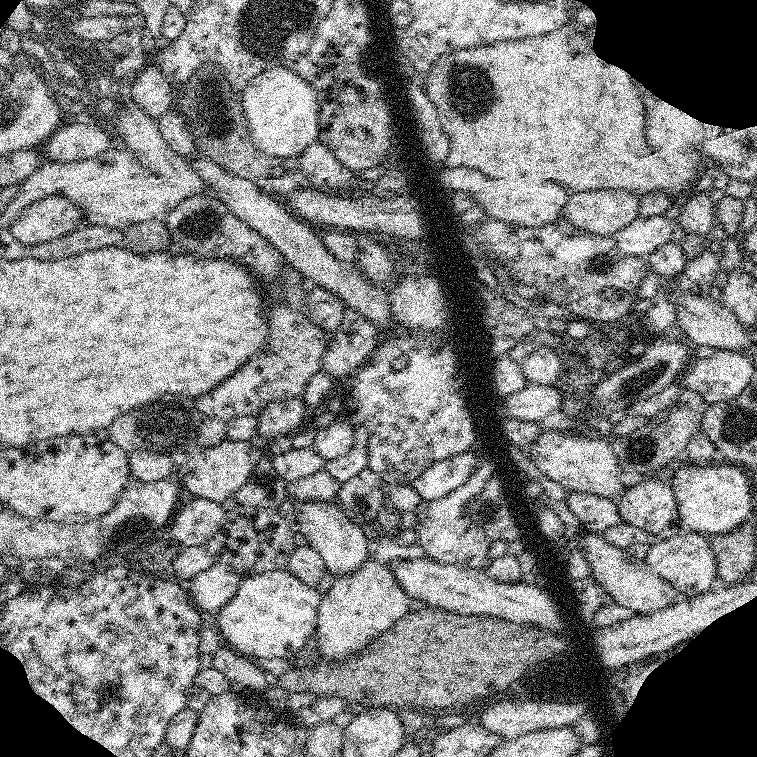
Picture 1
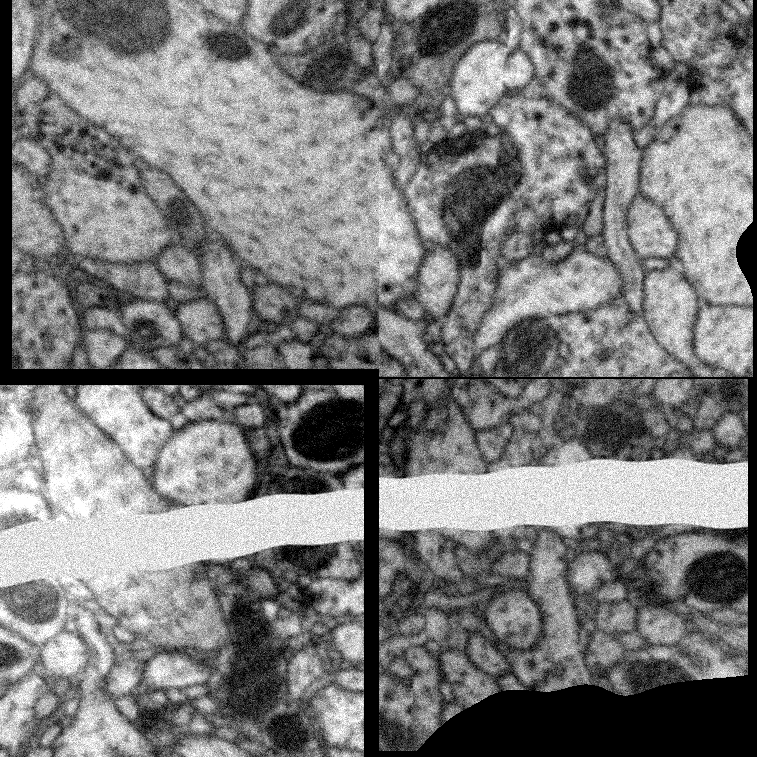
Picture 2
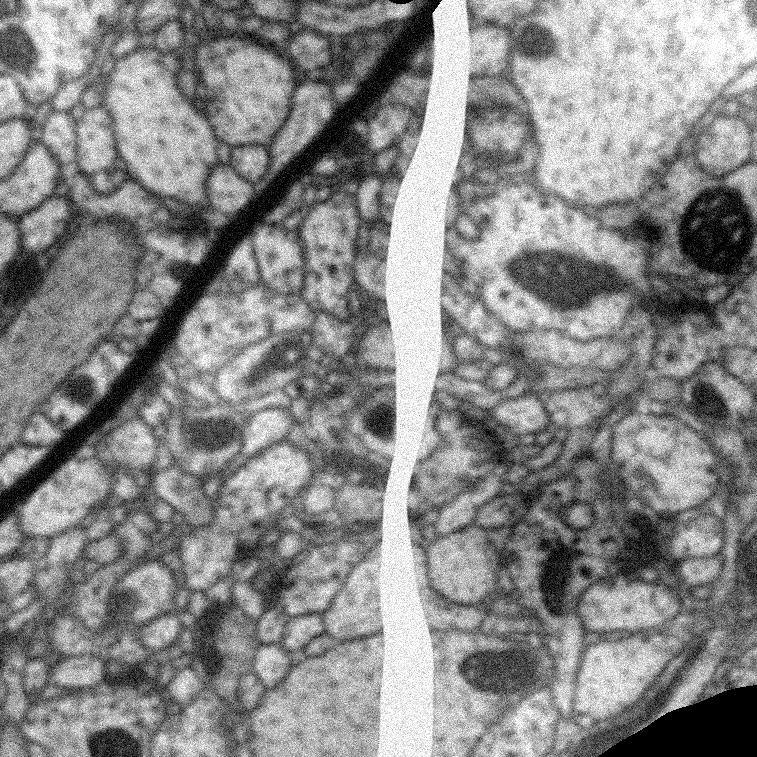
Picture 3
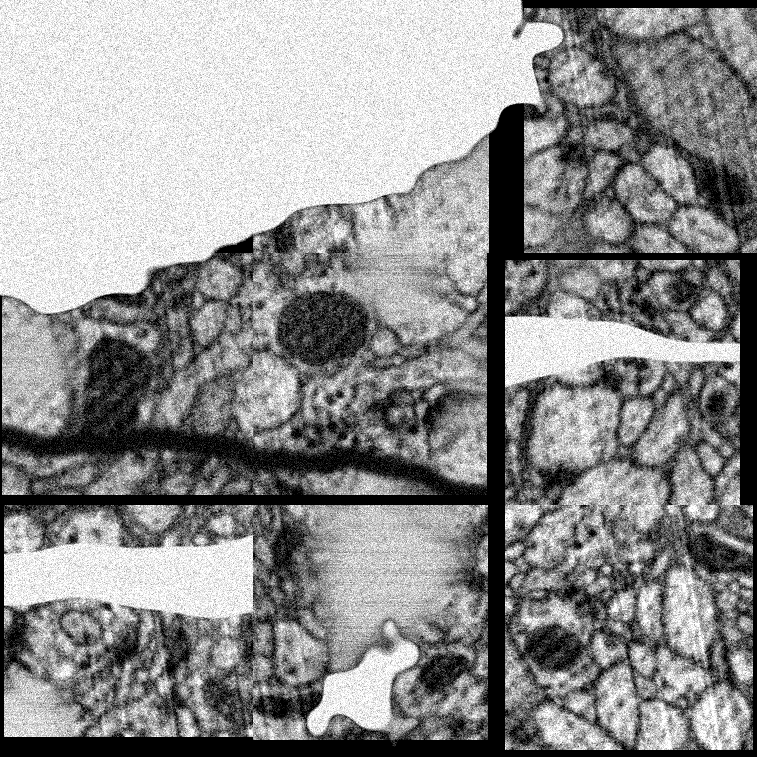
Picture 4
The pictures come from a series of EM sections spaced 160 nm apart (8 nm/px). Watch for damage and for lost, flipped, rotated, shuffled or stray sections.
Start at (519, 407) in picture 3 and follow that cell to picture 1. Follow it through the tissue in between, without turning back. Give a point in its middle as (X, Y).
(318, 162)

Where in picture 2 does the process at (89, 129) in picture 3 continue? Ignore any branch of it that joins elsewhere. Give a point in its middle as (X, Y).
(65, 655)

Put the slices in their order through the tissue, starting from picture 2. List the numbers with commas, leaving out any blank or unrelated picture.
2, 1, 4, 3

